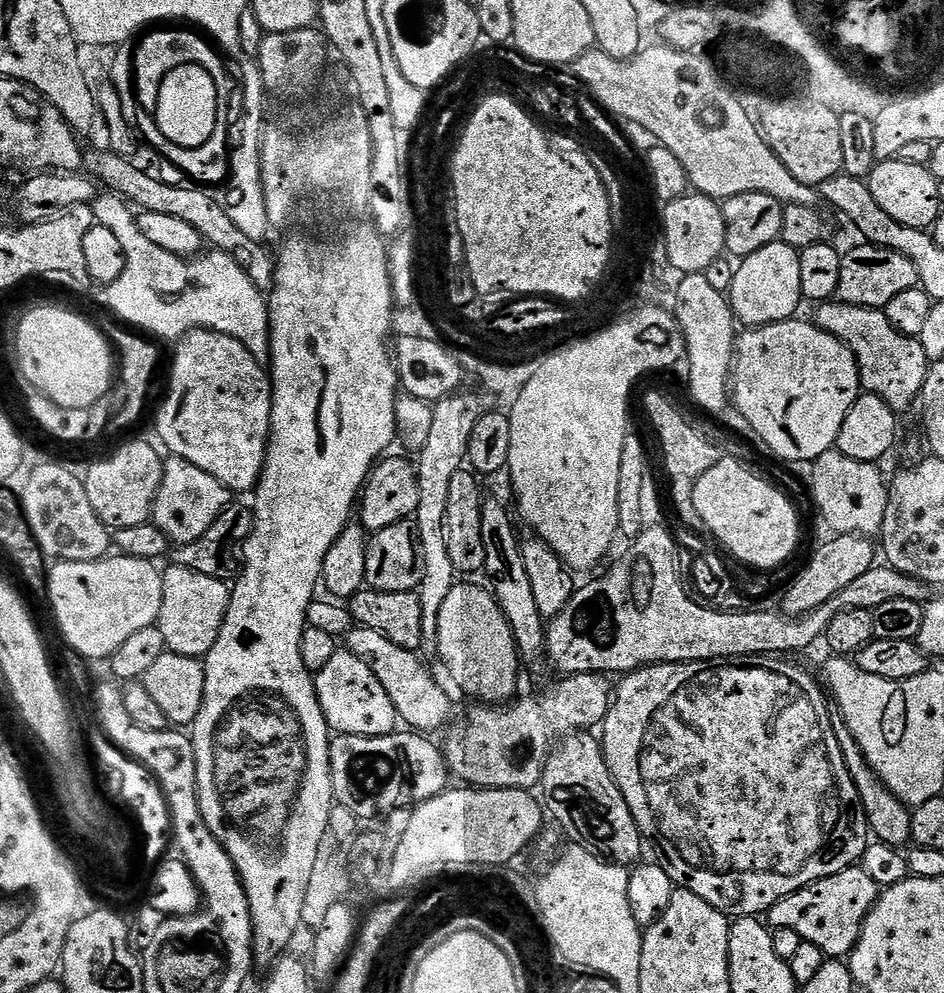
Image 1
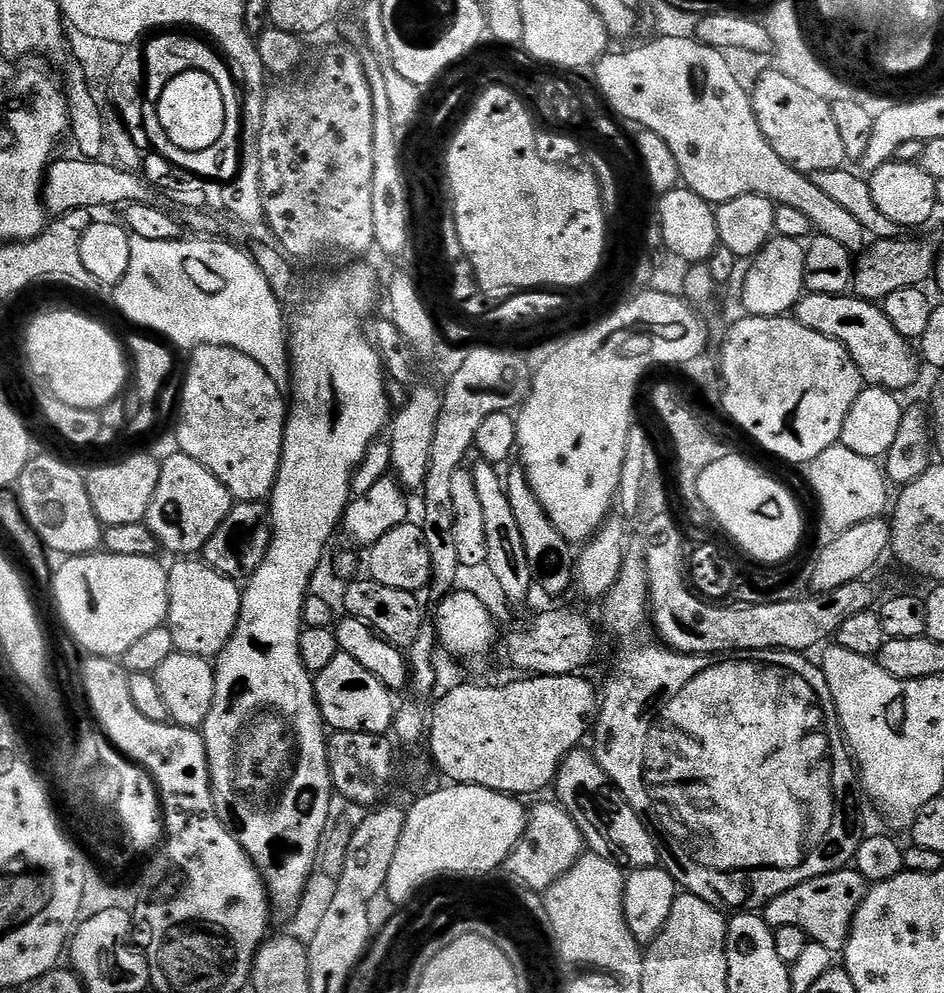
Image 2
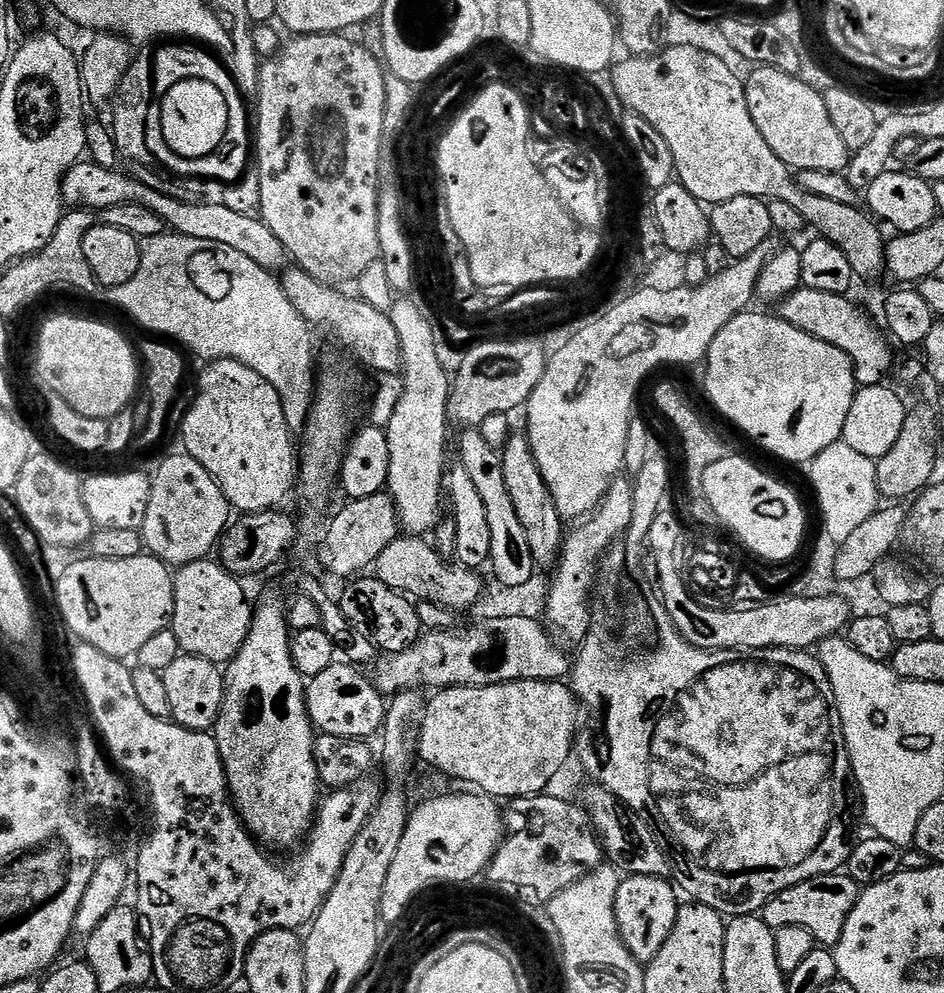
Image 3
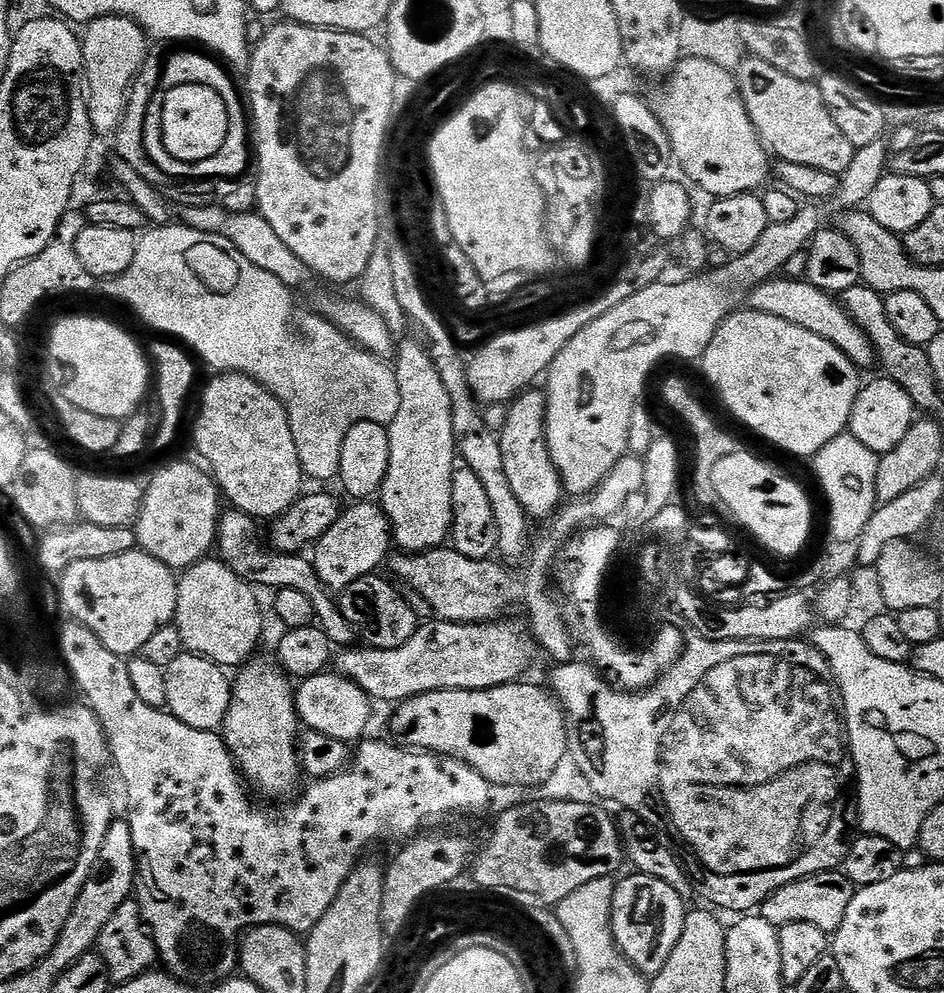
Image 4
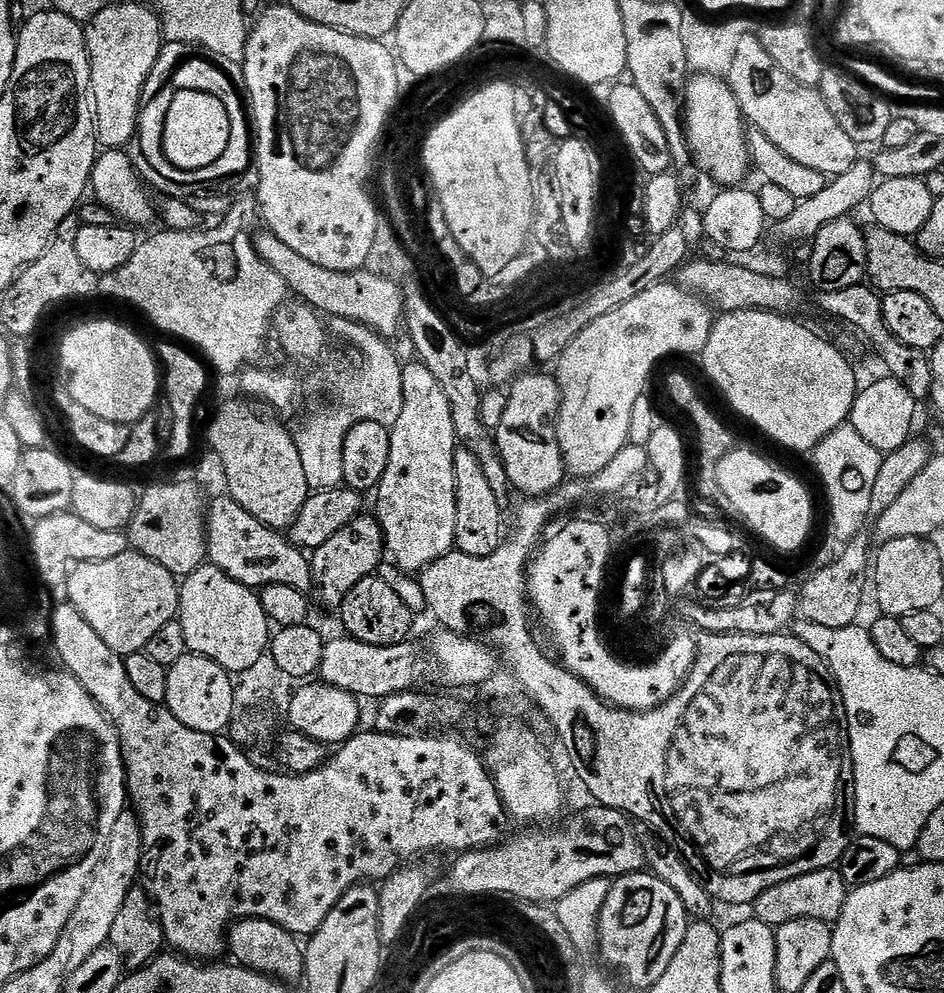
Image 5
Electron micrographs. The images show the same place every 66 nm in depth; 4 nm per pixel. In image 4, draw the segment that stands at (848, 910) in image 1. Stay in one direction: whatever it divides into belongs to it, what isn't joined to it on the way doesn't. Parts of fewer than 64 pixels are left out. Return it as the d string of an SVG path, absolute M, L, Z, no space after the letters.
M843 871L819 872L774 890L761 902L758 914L777 930L790 922L810 922L810 926L818 926L818 930L835 934L838 926L842 926L842 918L846 918L853 891L854 885Z

